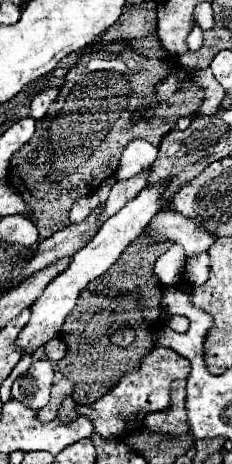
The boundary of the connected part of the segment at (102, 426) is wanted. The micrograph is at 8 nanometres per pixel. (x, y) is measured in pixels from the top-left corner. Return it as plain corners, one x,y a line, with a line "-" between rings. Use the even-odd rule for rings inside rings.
156,347
148,357
142,359
140,369
122,377
120,383
114,389
110,389
96,403
78,405
78,403
74,403
72,397
66,397
62,401
58,417
64,421
72,421
78,415
86,415
94,423
98,435
102,435
102,437
124,437
126,433
134,433
142,427
146,413
164,411
170,405
170,383
174,379
186,379
188,373
190,373
190,361
188,359
180,357
172,349

